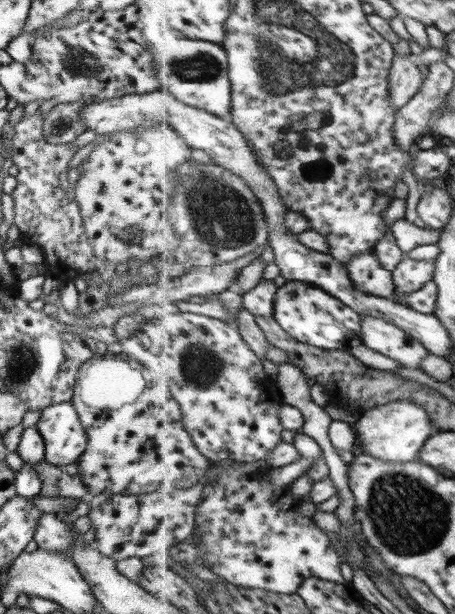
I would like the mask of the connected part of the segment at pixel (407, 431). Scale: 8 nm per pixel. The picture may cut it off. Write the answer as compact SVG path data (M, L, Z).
M400 399L370 409L360 415L354 428L358 432L358 439L364 450L385 461L415 461L427 440L438 432L430 411L412 399Z

